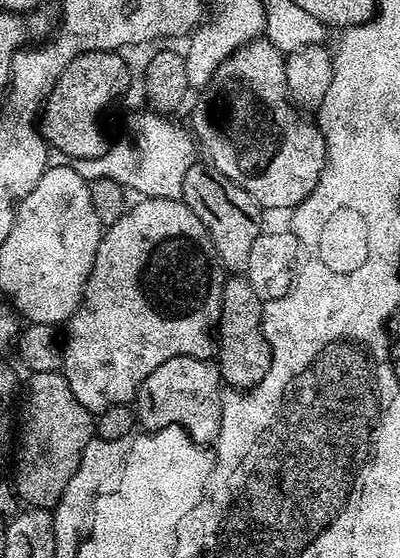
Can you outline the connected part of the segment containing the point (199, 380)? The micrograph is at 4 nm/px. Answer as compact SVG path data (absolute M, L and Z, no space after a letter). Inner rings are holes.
M202 357L166 359L162 367L150 371L136 393L135 416L145 430L155 431L171 425L186 430L197 443L214 443L220 438L222 378L219 368ZM212 364L212 365L211 365Z

